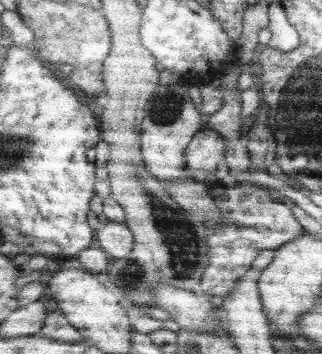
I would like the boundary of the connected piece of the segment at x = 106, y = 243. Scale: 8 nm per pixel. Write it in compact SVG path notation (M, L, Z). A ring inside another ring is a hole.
M124 223L101 224L94 231L94 239L97 247L101 247L112 260L127 257L134 246L132 231Z

